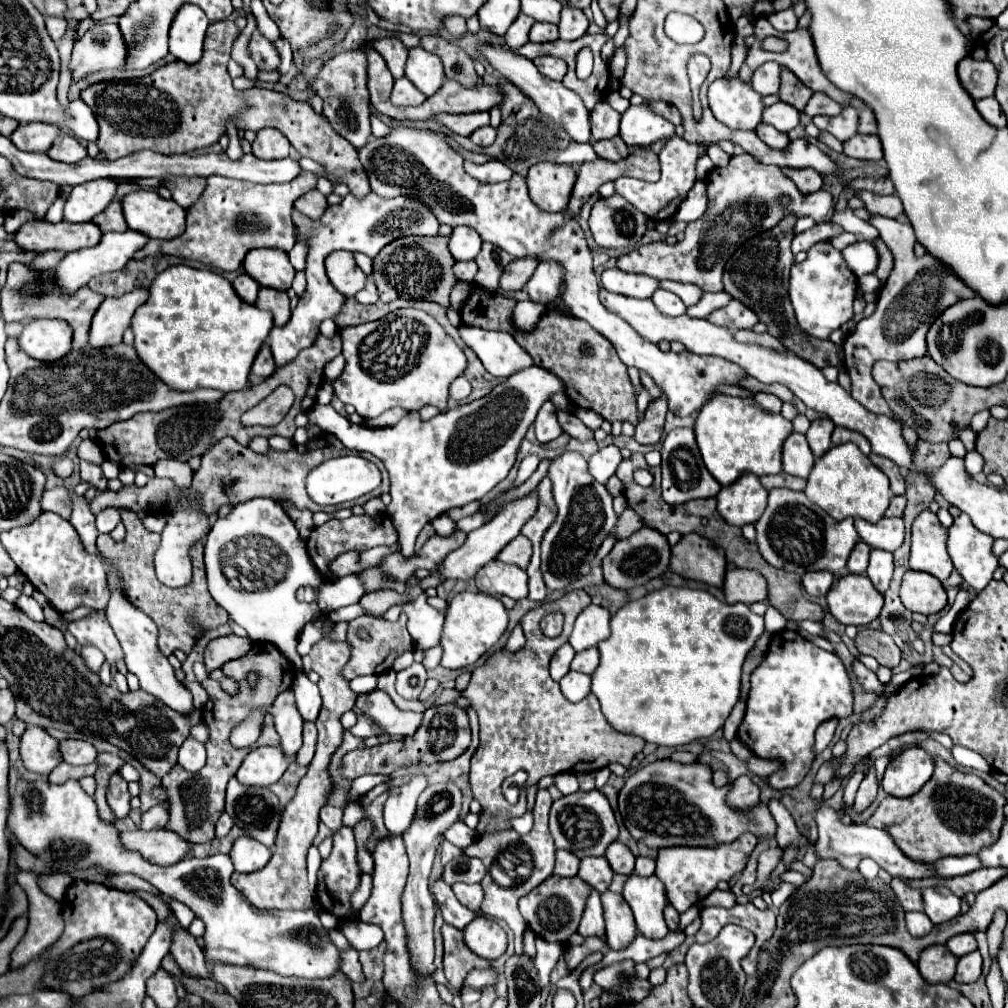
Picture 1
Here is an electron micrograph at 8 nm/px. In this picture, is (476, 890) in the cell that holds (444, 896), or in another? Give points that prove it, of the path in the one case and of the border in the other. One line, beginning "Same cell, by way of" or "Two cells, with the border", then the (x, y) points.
Two cells, with the border (452, 886), (453, 892), (456, 894), (458, 901), (460, 901), (462, 905), (468, 907), (468, 909), (471, 909), (472, 911), (475, 911), (479, 914)

